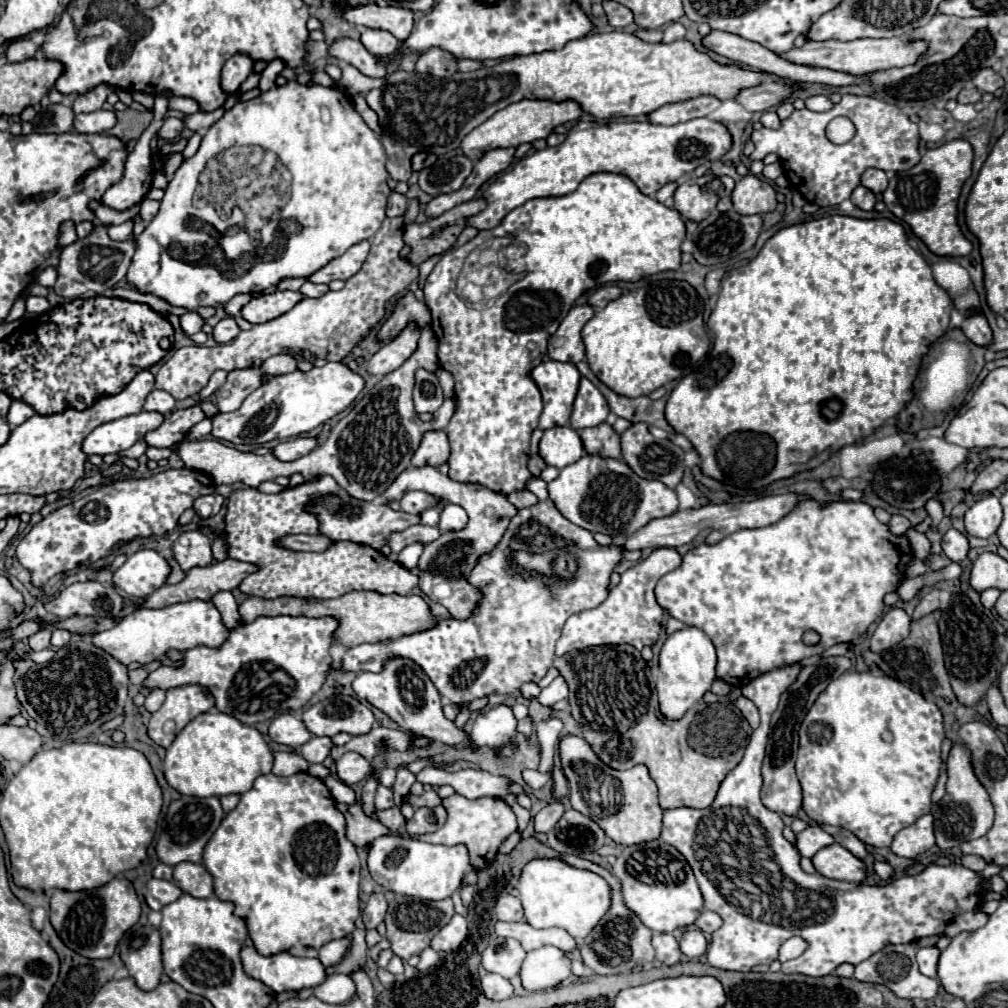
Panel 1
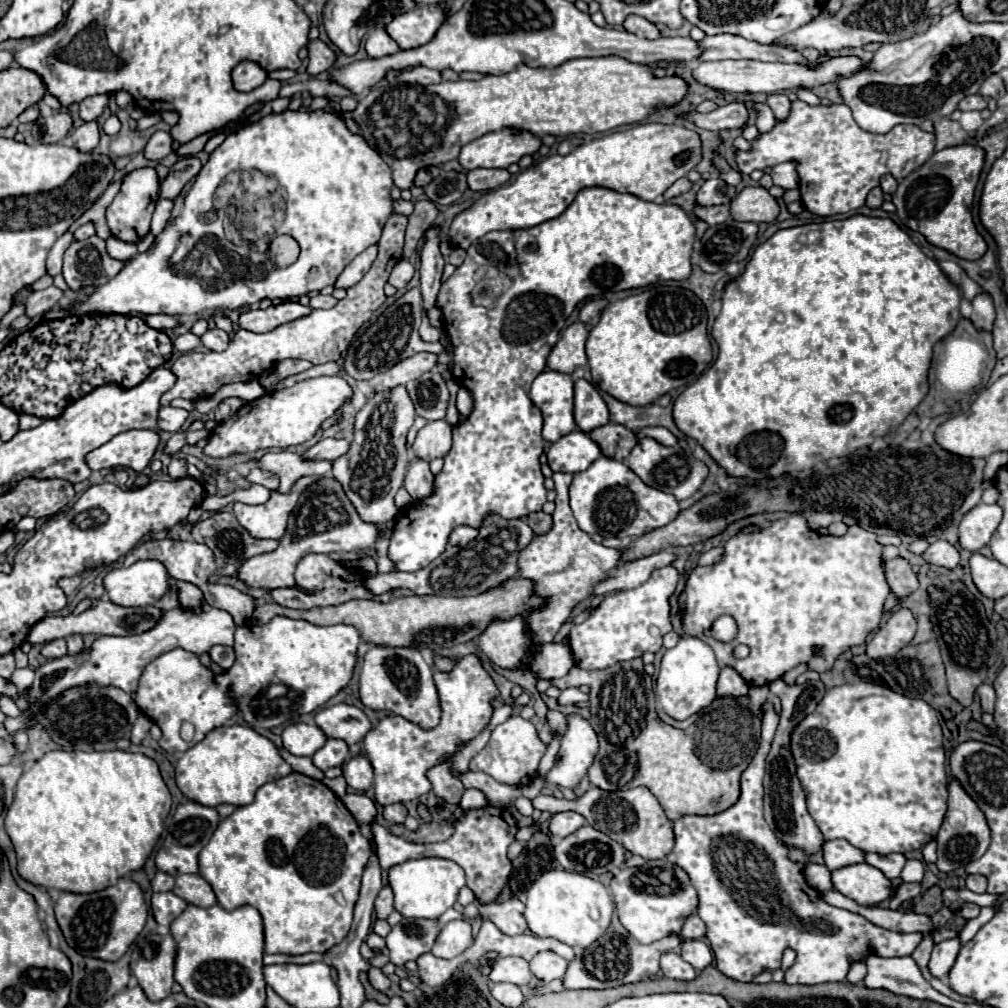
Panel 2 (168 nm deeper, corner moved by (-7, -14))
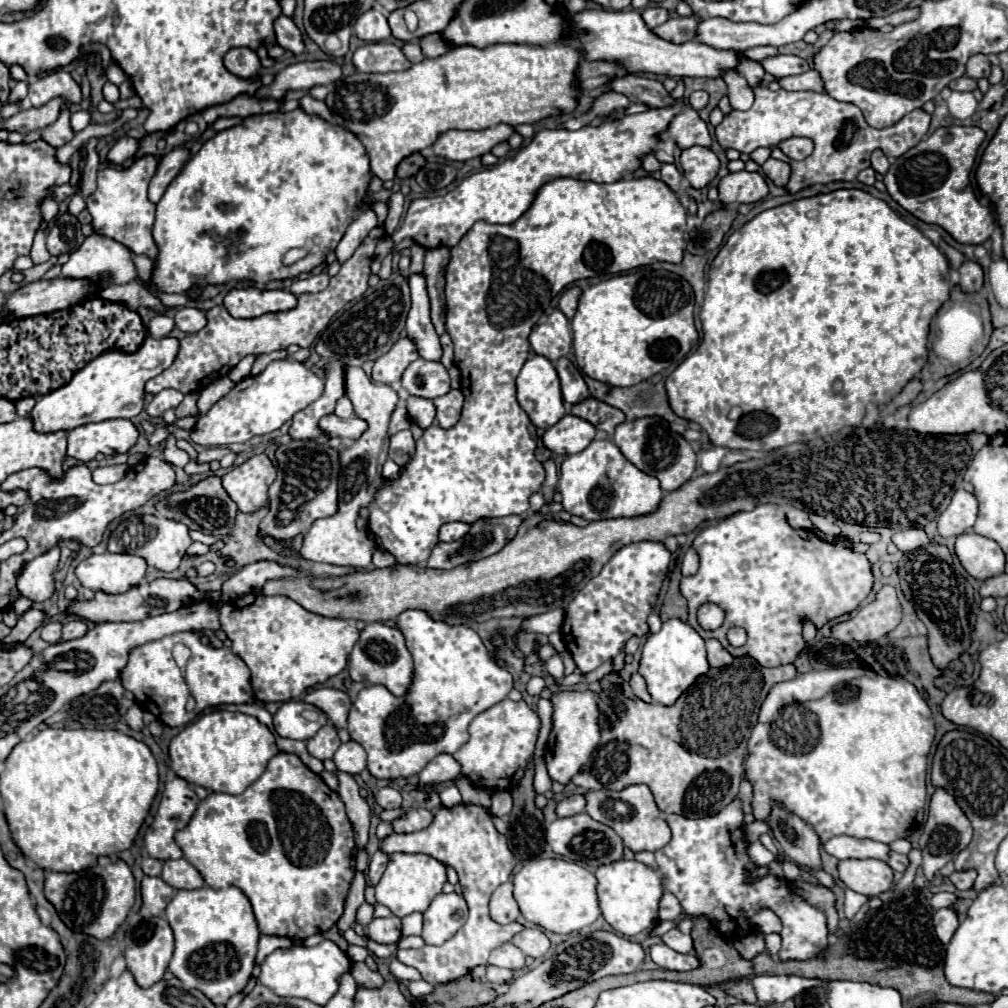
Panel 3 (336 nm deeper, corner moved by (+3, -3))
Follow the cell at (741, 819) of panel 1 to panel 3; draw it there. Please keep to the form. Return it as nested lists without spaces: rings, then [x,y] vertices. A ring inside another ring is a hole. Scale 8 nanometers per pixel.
[[[734,798],[714,816],[686,818],[682,814],[668,814],[666,822],[672,830],[672,840],[656,852],[656,866],[662,872],[664,888],[680,900],[686,914],[706,918],[714,924],[720,936],[734,942],[734,936],[740,940],[752,934],[752,916],[768,908],[782,920],[784,926],[780,932],[780,962],[814,960],[822,956],[828,948],[824,910],[804,900],[786,878],[778,878],[768,866],[756,866],[750,860],[740,798]],[[750,864],[754,864],[754,868],[748,868]]]

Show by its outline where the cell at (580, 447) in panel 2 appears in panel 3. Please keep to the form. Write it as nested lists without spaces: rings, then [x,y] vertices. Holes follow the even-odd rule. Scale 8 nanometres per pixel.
[[[566,414],[558,424],[548,428],[542,436],[544,446],[552,454],[568,456],[568,454],[578,454],[582,452],[596,436],[596,428],[572,414]]]

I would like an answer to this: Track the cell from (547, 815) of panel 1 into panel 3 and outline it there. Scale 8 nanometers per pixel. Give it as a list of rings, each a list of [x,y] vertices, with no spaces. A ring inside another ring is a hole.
[[[574,794],[574,796],[568,796],[564,800],[560,800],[556,804],[556,816],[558,818],[570,818],[574,814],[580,814],[584,812],[584,806],[586,806],[586,800],[582,794]]]

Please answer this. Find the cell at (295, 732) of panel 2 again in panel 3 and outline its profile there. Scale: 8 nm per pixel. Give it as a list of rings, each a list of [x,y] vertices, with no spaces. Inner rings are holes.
[[[284,702],[274,714],[274,728],[282,738],[308,740],[324,724],[328,724],[328,716],[324,716],[324,712],[306,702]]]

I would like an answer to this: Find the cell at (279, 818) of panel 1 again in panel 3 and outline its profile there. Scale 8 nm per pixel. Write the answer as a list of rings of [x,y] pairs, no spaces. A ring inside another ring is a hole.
[[[280,752],[276,754],[264,774],[254,782],[250,784],[242,794],[238,796],[232,796],[232,794],[218,794],[218,792],[210,792],[210,796],[206,800],[200,800],[200,808],[196,810],[196,816],[192,816],[188,828],[184,828],[184,832],[176,832],[176,844],[182,848],[184,852],[184,858],[202,874],[202,878],[206,880],[208,886],[220,890],[220,888],[226,888],[226,886],[236,886],[240,888],[252,908],[254,908],[254,916],[256,916],[256,922],[258,922],[258,928],[262,934],[268,934],[268,936],[286,936],[290,940],[304,940],[312,934],[320,934],[320,932],[326,932],[328,928],[332,928],[336,924],[336,920],[342,916],[342,908],[344,908],[344,900],[346,900],[346,894],[348,894],[348,888],[350,888],[350,882],[354,878],[354,860],[356,860],[356,844],[354,844],[354,830],[352,830],[352,824],[346,816],[346,810],[344,810],[344,802],[340,800],[340,796],[330,790],[324,780],[314,774],[308,766],[302,764],[302,760],[294,754],[286,754],[286,752]],[[326,896],[326,906],[320,904],[320,898]]]

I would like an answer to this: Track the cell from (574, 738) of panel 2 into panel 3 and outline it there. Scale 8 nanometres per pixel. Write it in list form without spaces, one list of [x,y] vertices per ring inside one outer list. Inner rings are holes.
[[[556,692],[550,698],[554,712],[552,712],[552,732],[550,742],[546,746],[546,768],[552,780],[560,784],[568,784],[576,772],[588,762],[592,750],[600,740],[598,730],[598,704],[592,692]]]

